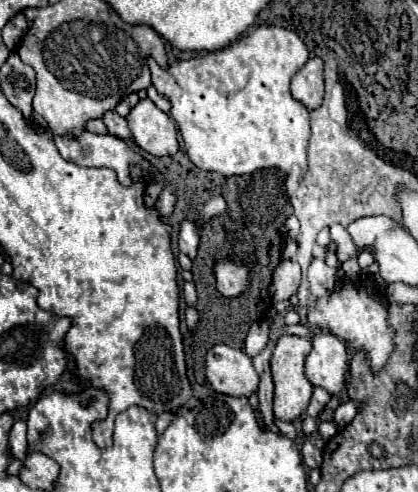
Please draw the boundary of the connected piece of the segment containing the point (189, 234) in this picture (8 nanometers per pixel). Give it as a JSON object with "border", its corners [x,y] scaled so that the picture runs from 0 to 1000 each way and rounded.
{"border":[[[443,441],[428,453],[428,486],[423,486],[423,498],[428,498],[428,510],[433,514],[443,514],[452,522],[467,522],[471,498],[476,498],[476,457],[471,457],[467,445]]]}

